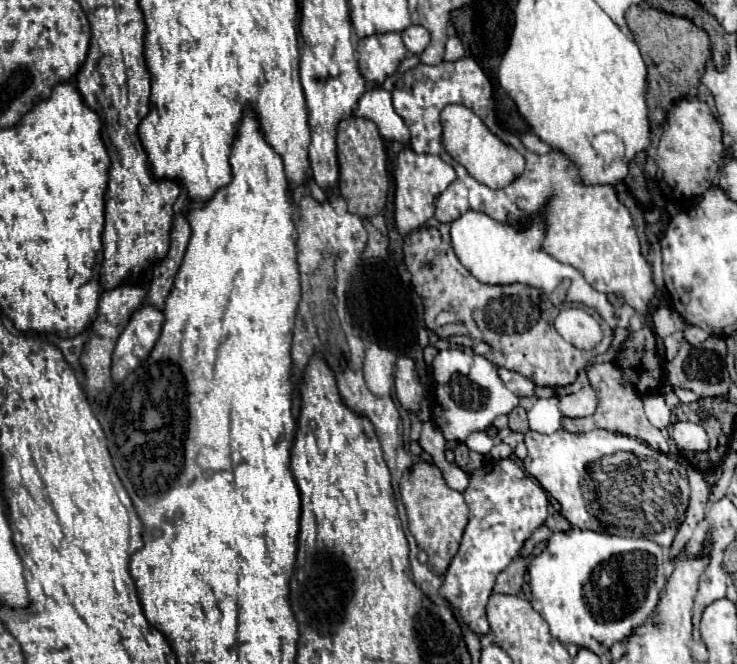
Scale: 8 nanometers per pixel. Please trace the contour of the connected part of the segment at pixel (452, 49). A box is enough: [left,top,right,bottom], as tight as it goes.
[444,36,466,62]

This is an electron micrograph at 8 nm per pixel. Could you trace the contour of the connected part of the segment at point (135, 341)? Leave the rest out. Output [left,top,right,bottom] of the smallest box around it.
[112,306,164,384]

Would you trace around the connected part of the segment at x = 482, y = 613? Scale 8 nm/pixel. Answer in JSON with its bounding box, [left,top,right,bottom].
[438,458,548,636]

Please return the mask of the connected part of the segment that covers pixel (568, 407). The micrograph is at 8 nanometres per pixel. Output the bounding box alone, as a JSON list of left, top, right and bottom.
[558,386,596,418]

